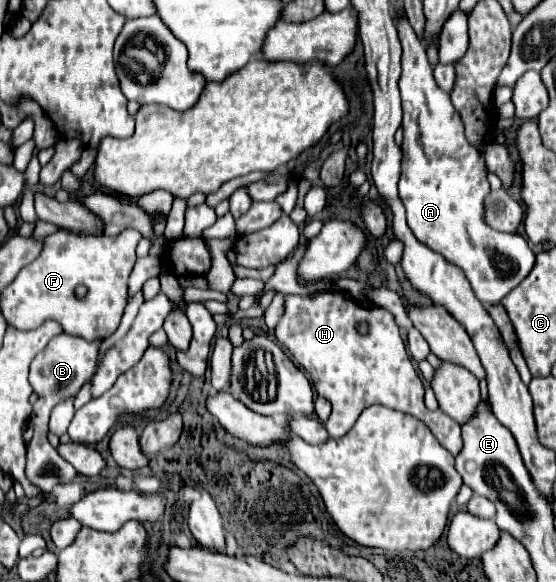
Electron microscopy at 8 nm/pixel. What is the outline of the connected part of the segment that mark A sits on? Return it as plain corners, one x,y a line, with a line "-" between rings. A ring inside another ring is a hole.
395,18
395,26
402,46
399,88
405,130
399,196
407,210
407,224
419,242
463,268
483,304
499,304
531,272
535,254
523,236
495,232
483,222
483,198
489,194
485,164
467,142
449,94
437,88
425,46
417,40
409,20

